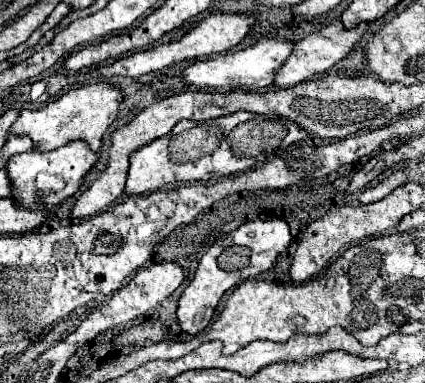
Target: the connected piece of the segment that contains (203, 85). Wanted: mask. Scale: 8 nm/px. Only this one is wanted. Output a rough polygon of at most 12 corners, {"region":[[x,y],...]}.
{"region":[[262,39],[242,51],[198,61],[188,87],[260,91],[294,49]]}

